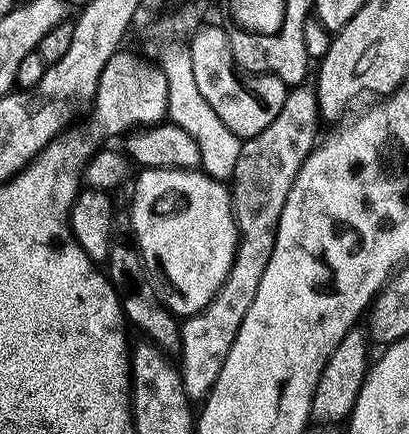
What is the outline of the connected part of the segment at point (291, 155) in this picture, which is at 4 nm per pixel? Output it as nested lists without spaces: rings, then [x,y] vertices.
[[[302,85],[286,94],[279,117],[275,117],[275,121],[271,121],[263,133],[241,144],[231,178],[233,216],[238,233],[233,264],[209,304],[181,323],[179,370],[190,400],[204,400],[215,385],[219,369],[223,369],[223,361],[227,361],[227,353],[231,353],[239,325],[243,325],[243,317],[247,317],[247,309],[251,309],[251,301],[255,301],[255,293],[259,293],[259,281],[267,269],[271,249],[275,249],[277,222],[283,213],[287,193],[291,193],[293,177],[299,173],[303,161],[318,142],[317,123],[316,90],[312,86]]]

